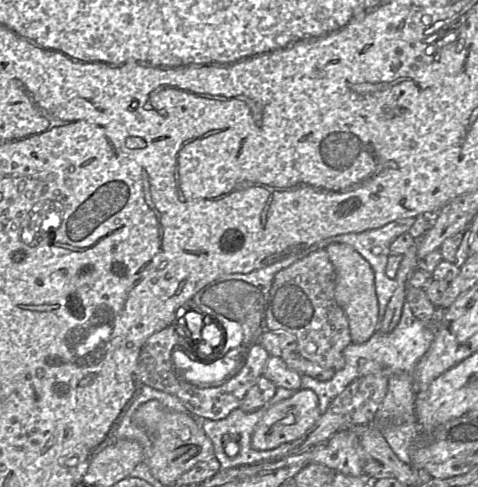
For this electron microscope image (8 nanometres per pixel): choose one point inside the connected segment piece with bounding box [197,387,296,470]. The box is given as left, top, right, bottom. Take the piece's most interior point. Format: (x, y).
(238, 425)

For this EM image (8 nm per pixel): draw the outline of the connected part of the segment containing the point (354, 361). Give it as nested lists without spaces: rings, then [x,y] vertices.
[[[404,303],[399,323],[389,333],[377,330],[372,337],[362,344],[350,343],[344,349],[345,366],[335,372],[328,381],[318,381],[310,376],[302,375],[301,388],[314,391],[319,399],[319,413],[323,415],[332,400],[339,395],[353,381],[367,375],[383,375],[389,378],[391,375],[413,375],[420,359],[429,350],[434,339],[433,325],[417,319],[407,303]]]

